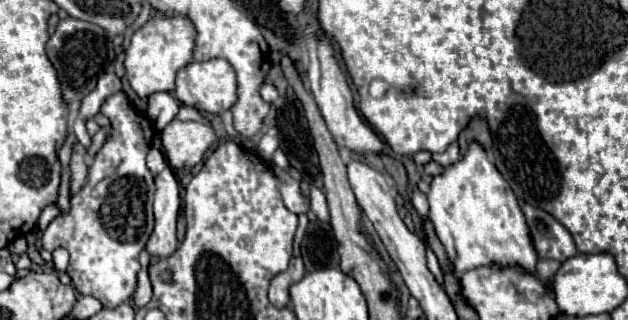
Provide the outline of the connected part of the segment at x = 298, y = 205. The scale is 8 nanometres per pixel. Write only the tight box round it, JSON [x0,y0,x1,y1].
[277,169,309,213]

